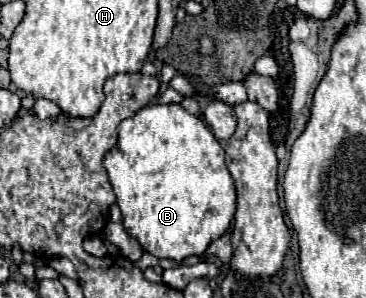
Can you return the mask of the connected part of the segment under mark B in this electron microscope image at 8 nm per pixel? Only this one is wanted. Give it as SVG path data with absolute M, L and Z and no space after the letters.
M150 104L150 106L144 106L138 114L134 114L132 118L126 118L120 122L118 126L118 144L104 156L104 168L108 170L108 178L110 178L110 184L114 188L114 194L116 194L116 204L122 212L122 226L124 230L134 236L140 246L154 254L156 258L168 258L168 260L176 260L176 262L182 262L186 256L202 256L204 250L210 246L210 242L218 240L230 226L232 218L234 218L234 212L236 212L236 186L234 186L234 180L226 168L226 162L224 162L224 150L220 146L220 140L206 128L206 124L188 114L180 104Z

